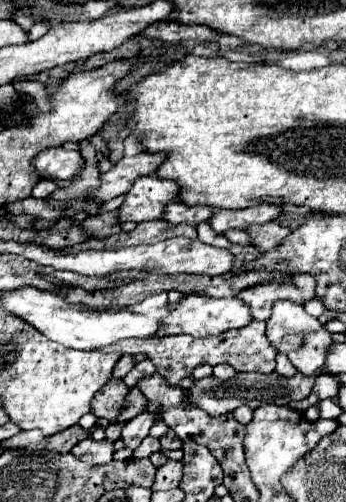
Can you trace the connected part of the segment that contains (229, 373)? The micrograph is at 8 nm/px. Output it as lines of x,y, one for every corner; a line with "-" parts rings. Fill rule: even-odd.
219,364
213,367
213,375
221,381
227,381
234,378
237,372
229,364

